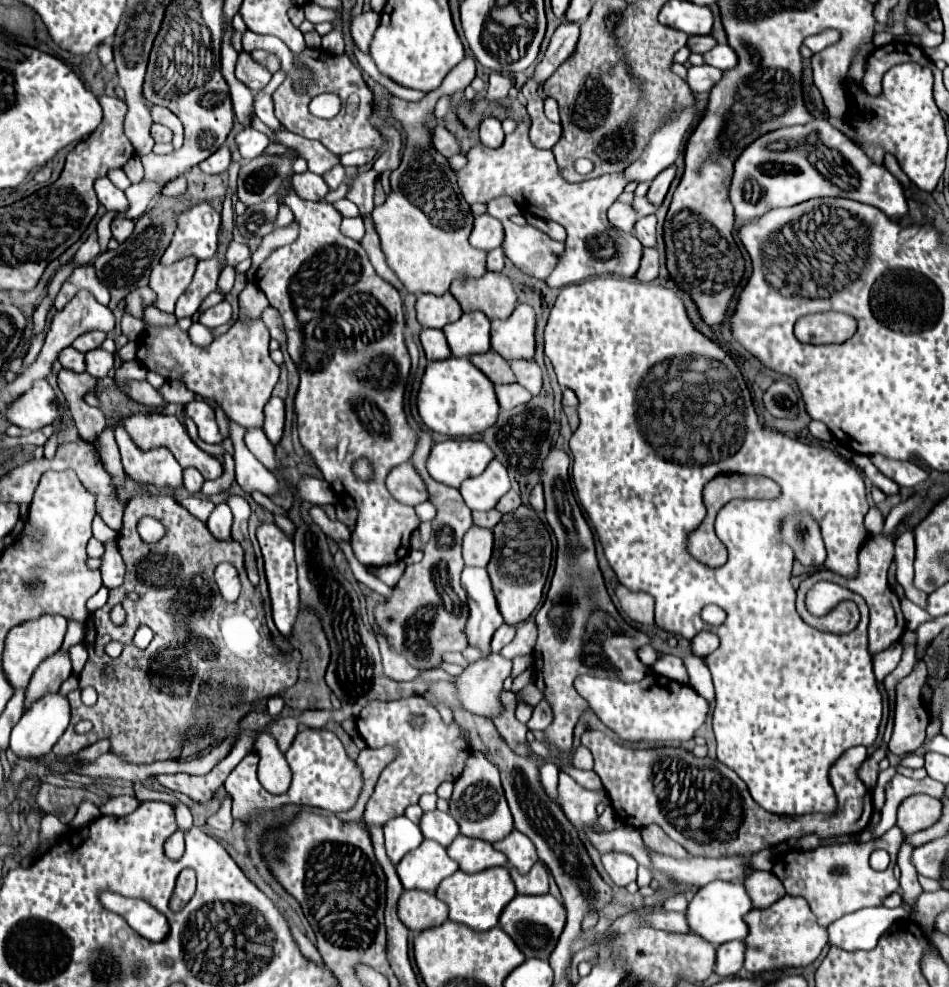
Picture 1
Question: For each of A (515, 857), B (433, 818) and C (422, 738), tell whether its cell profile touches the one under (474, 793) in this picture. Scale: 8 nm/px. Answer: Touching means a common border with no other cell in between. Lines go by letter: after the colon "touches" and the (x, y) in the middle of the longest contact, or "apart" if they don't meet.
A: touches (504, 837)
B: touches (455, 821)
C: touches (464, 767)

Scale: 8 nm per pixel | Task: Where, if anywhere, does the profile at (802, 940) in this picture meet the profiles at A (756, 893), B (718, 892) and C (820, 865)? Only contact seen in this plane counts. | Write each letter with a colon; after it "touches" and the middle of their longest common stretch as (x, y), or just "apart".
A: touches (771, 904)
B: touches (746, 923)
C: touches (809, 907)

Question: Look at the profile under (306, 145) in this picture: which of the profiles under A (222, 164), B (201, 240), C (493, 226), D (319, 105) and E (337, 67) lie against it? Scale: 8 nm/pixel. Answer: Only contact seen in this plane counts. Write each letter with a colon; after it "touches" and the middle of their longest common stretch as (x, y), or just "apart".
A: apart
B: apart
C: apart
D: apart
E: touches (316, 140)

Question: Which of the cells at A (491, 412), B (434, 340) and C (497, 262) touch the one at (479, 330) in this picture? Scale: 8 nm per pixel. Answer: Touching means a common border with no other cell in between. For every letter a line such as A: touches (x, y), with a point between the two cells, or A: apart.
A: touches (460, 357)
B: touches (447, 342)
C: apart

